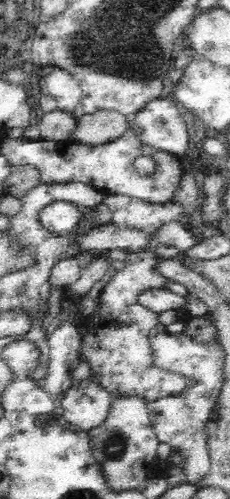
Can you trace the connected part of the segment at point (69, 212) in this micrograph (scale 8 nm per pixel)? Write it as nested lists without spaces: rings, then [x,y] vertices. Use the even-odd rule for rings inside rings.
[[[53,202],[38,214],[40,225],[60,237],[70,234],[82,219],[80,207],[68,202]]]

